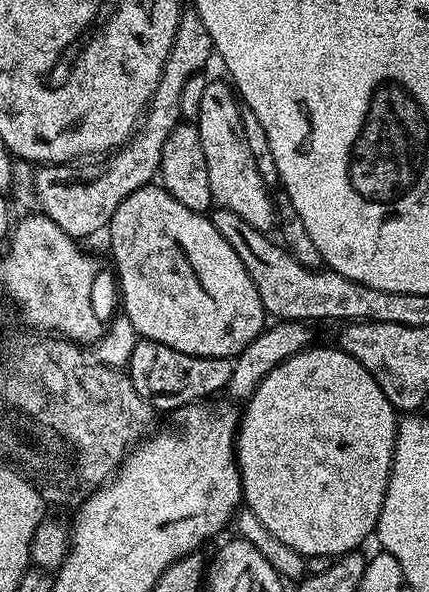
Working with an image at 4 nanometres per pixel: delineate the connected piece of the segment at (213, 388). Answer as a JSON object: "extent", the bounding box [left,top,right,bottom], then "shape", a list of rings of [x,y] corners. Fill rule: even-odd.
{"extent":[127,339,233,411],"shape":[[[144,339],[138,340],[137,345],[131,351],[131,359],[127,366],[127,374],[131,383],[134,384],[135,391],[157,411],[161,411],[161,409],[166,409],[166,411],[181,409],[185,405],[212,398],[209,397],[212,393],[217,393],[220,389],[222,392],[228,386],[232,370],[233,363],[228,357],[196,357],[195,355],[187,355],[183,351],[175,351],[163,343],[155,343]]]}

